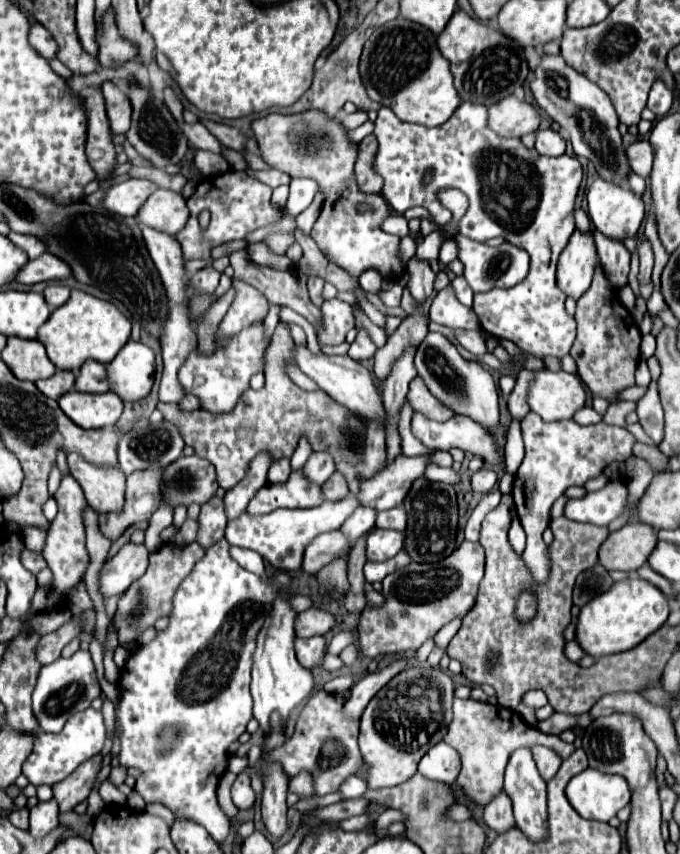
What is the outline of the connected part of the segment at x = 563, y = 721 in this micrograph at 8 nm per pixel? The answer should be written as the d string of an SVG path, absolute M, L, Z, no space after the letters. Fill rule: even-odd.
M554 713L548 719L538 721L538 729L542 733L548 733L548 735L560 735L562 731L566 731L566 729L570 729L574 725L588 727L590 723L592 723L592 717L588 713L584 713L580 717L572 717L572 715L564 715L564 713Z

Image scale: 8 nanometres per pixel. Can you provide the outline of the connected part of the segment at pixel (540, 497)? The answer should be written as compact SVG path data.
M534 411L522 421L524 437L524 461L514 477L512 497L516 505L518 519L526 531L526 549L522 553L528 569L538 583L548 579L548 545L542 541L542 533L550 523L552 503L572 485L584 485L588 479L598 477L610 463L626 461L632 455L634 435L626 427L606 425L604 421L596 425L578 425L576 421L554 421L544 423Z

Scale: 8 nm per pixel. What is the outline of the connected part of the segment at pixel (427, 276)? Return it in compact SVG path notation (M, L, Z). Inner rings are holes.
M412 257L408 261L408 291L412 293L412 297L422 303L426 297L430 297L434 293L434 273L430 269L430 263L418 257Z

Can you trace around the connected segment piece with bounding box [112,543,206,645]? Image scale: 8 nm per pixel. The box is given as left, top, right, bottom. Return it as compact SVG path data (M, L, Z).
M164 543L156 553L150 555L150 565L148 565L146 573L140 579L136 579L118 599L118 607L116 607L116 613L112 619L116 633L118 633L118 645L136 641L146 627L152 627L156 623L156 619L166 617L172 611L174 593L178 591L178 587L186 579L186 575L192 571L196 561L200 561L204 557L204 553L206 551L198 543L190 543L184 547L172 547L172 545Z

